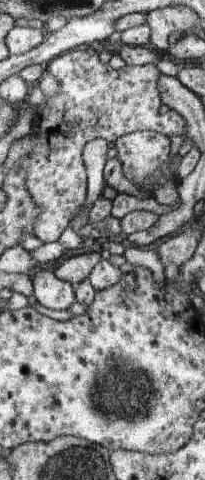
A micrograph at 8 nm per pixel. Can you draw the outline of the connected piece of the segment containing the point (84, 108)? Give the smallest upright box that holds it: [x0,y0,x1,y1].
[19,45,188,243]

